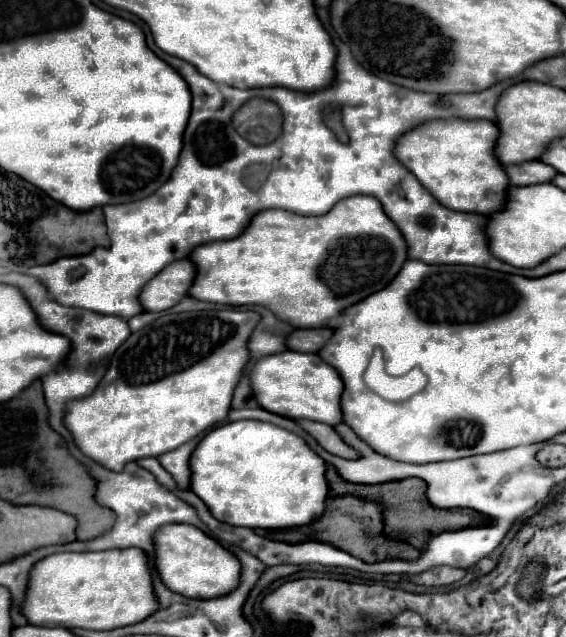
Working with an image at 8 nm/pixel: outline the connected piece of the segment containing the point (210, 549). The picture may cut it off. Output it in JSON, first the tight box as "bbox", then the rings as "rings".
{"bbox":[155,524,241,598],"rings":[[[165,524],[155,540],[155,568],[165,586],[189,598],[217,598],[237,586],[241,564],[237,558],[191,524]]]}

